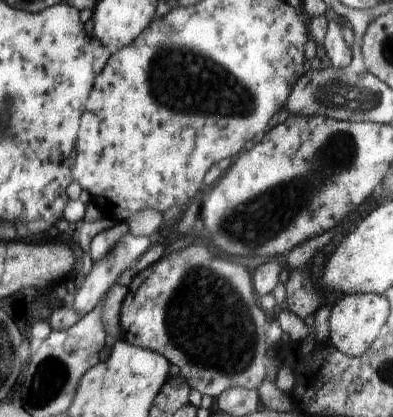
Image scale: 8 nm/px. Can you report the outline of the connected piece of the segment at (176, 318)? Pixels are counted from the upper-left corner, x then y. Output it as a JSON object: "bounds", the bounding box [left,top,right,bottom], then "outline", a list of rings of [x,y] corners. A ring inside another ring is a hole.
{"bounds":[119,244,266,398],"outline":[[[192,244],[184,250],[171,252],[151,266],[137,272],[127,286],[127,294],[119,313],[119,339],[145,349],[153,350],[180,368],[180,378],[200,394],[218,398],[232,387],[256,389],[264,382],[266,316],[258,308],[250,274],[242,264],[222,256],[212,256],[204,244]]]}

